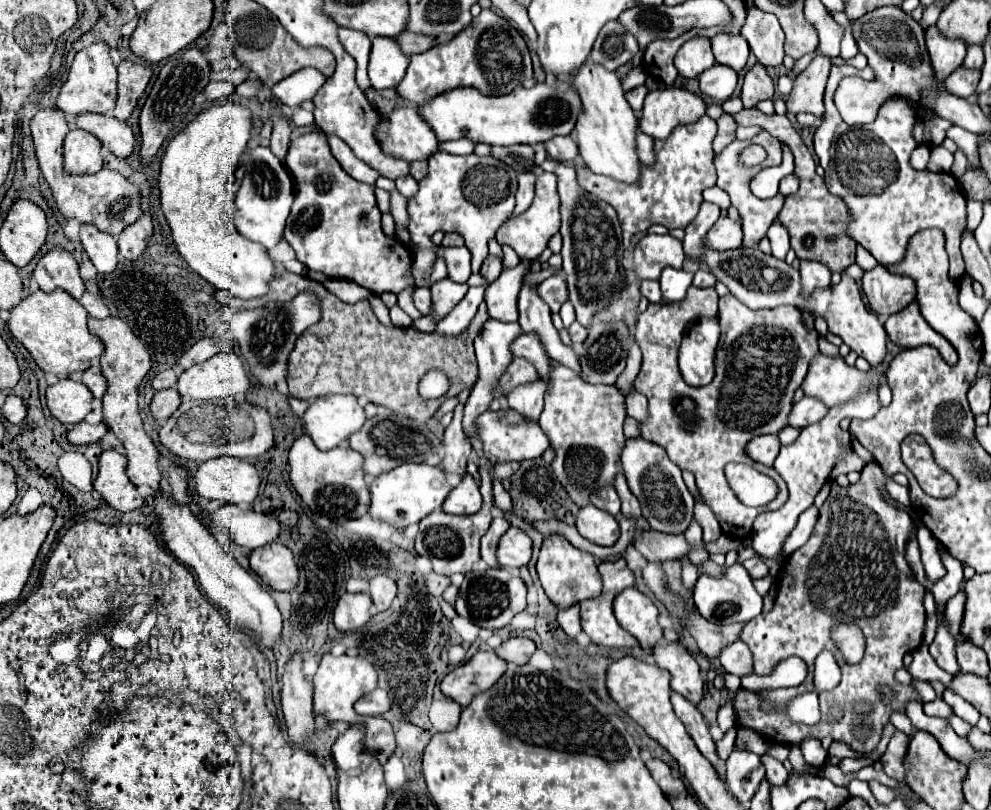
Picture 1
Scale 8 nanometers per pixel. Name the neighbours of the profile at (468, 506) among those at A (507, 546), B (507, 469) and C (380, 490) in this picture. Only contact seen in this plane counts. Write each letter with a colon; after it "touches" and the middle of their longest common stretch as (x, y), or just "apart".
A: apart
B: apart
C: touches (445, 499)

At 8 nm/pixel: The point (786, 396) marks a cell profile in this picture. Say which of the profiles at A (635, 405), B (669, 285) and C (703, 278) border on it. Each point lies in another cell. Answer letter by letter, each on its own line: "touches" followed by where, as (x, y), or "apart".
A: touches (646, 399)
B: touches (684, 296)
C: touches (701, 287)

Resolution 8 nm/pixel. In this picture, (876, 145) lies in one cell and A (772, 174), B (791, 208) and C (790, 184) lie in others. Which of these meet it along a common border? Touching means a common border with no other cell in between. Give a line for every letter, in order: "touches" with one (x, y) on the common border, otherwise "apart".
A: apart
B: touches (846, 209)
C: apart

